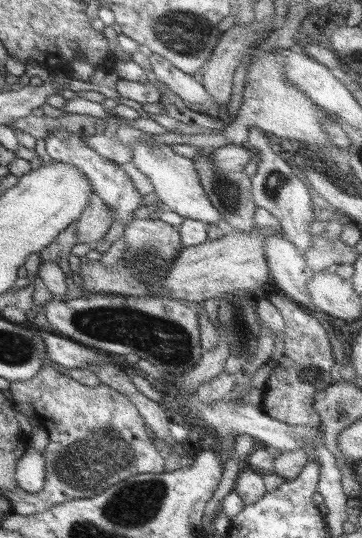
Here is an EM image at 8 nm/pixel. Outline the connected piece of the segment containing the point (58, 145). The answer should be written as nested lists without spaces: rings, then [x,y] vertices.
[[[52,133],[48,135],[46,139],[46,153],[48,157],[54,161],[54,163],[68,163],[72,167],[76,167],[92,185],[92,191],[112,209],[112,215],[114,215],[114,221],[120,221],[120,223],[128,223],[132,221],[132,211],[138,209],[140,205],[146,205],[148,203],[148,197],[142,197],[138,195],[134,189],[132,189],[132,183],[128,181],[128,177],[120,171],[120,165],[104,159],[104,157],[98,157],[90,147],[84,145],[82,137],[80,135],[68,135],[68,133]]]

